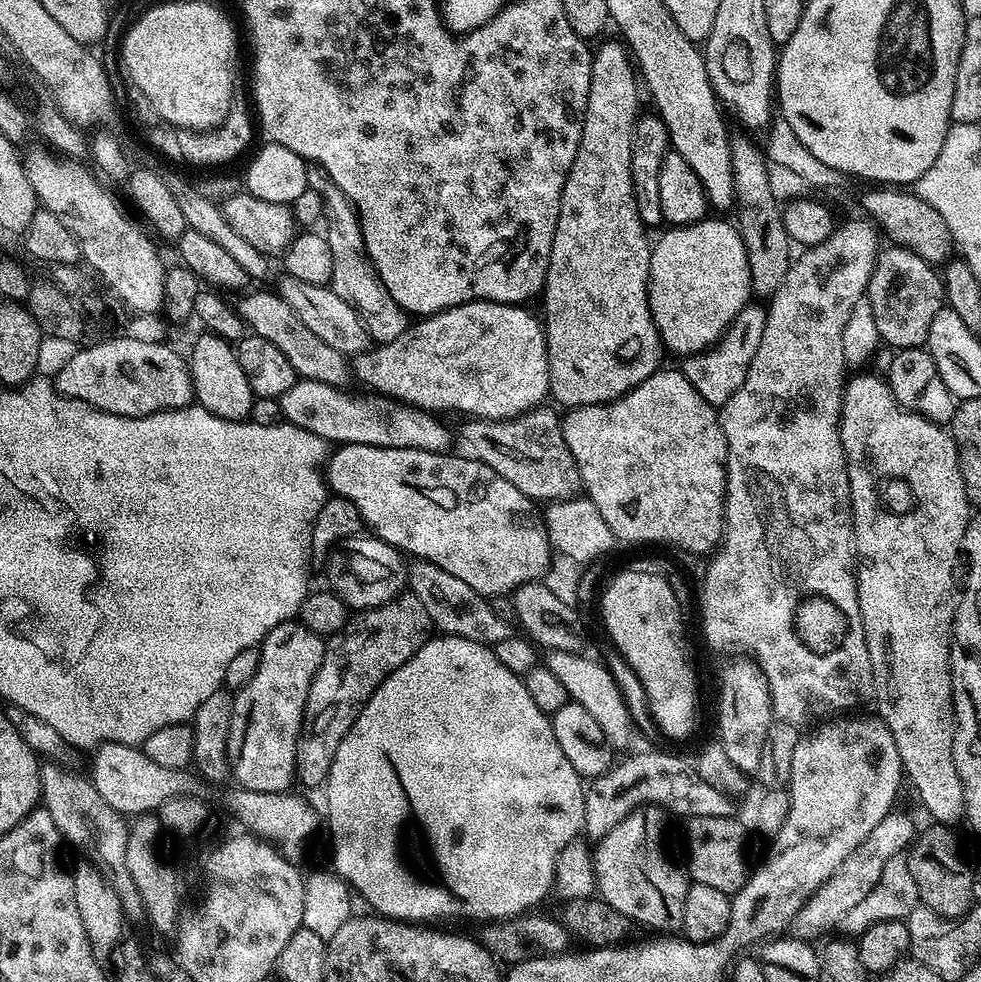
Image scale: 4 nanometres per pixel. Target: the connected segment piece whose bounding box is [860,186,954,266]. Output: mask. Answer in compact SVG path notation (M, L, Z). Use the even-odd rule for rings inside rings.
M872 186L868 193L861 198L860 204L869 221L875 224L881 233L889 236L891 243L898 248L909 248L918 258L927 264L940 266L953 255L954 245L952 235L942 222L942 214L930 206L915 191L901 190L896 186ZM952 252L952 253L951 253Z

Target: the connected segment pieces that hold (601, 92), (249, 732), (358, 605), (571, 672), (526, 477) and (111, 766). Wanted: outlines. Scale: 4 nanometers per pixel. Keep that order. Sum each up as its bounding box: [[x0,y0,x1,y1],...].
[[542,40,661,410],[228,619,325,792],[328,534,410,609],[546,650,634,750],[464,407,581,502],[91,744,197,818]]

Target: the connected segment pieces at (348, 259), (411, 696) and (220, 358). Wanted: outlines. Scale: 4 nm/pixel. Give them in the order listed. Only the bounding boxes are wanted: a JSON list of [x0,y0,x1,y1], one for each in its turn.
[[306,164,410,344],[326,634,585,922],[190,331,254,421]]

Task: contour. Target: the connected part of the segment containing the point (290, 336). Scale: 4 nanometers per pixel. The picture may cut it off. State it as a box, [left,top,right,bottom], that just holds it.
[234,291,354,389]

